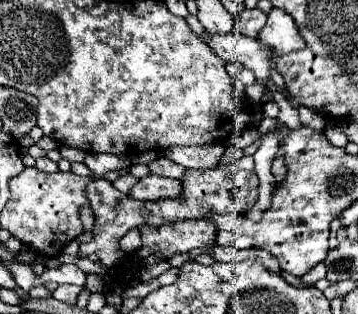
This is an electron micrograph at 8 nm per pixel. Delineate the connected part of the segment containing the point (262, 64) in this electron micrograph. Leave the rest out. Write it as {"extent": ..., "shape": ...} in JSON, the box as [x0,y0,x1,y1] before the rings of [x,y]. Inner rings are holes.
{"extent":[205,33,273,79],"shape":[[[205,33],[205,43],[213,47],[213,53],[225,63],[239,63],[255,73],[257,79],[269,79],[273,65],[271,51],[267,51],[257,39],[243,37],[239,33],[209,35]]]}

